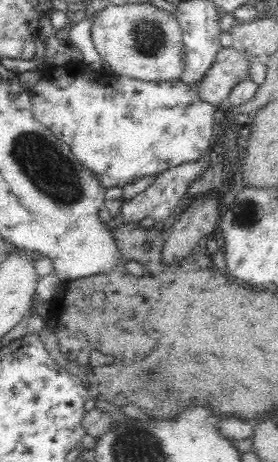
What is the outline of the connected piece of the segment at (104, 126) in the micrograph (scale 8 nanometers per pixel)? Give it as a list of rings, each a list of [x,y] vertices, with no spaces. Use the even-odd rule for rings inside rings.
[[[72,60],[64,66],[53,66],[42,73],[36,86],[28,92],[34,118],[70,148],[76,159],[92,171],[102,187],[123,188],[144,176],[157,175],[204,156],[221,107],[203,102],[197,90],[180,79],[169,82],[140,81],[116,74],[101,76],[100,72],[88,69],[83,61]]]

